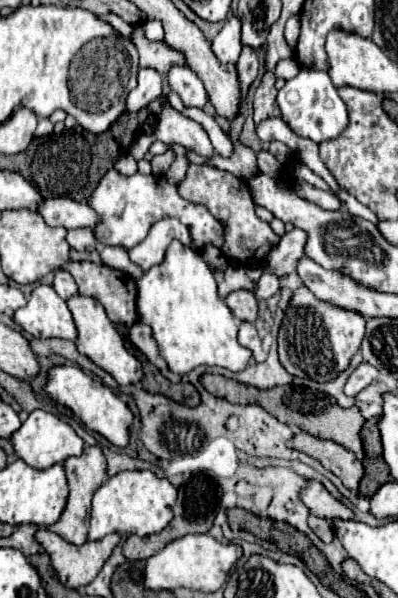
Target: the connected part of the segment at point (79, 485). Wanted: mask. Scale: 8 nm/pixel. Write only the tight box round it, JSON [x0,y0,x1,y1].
[48,446,106,544]

